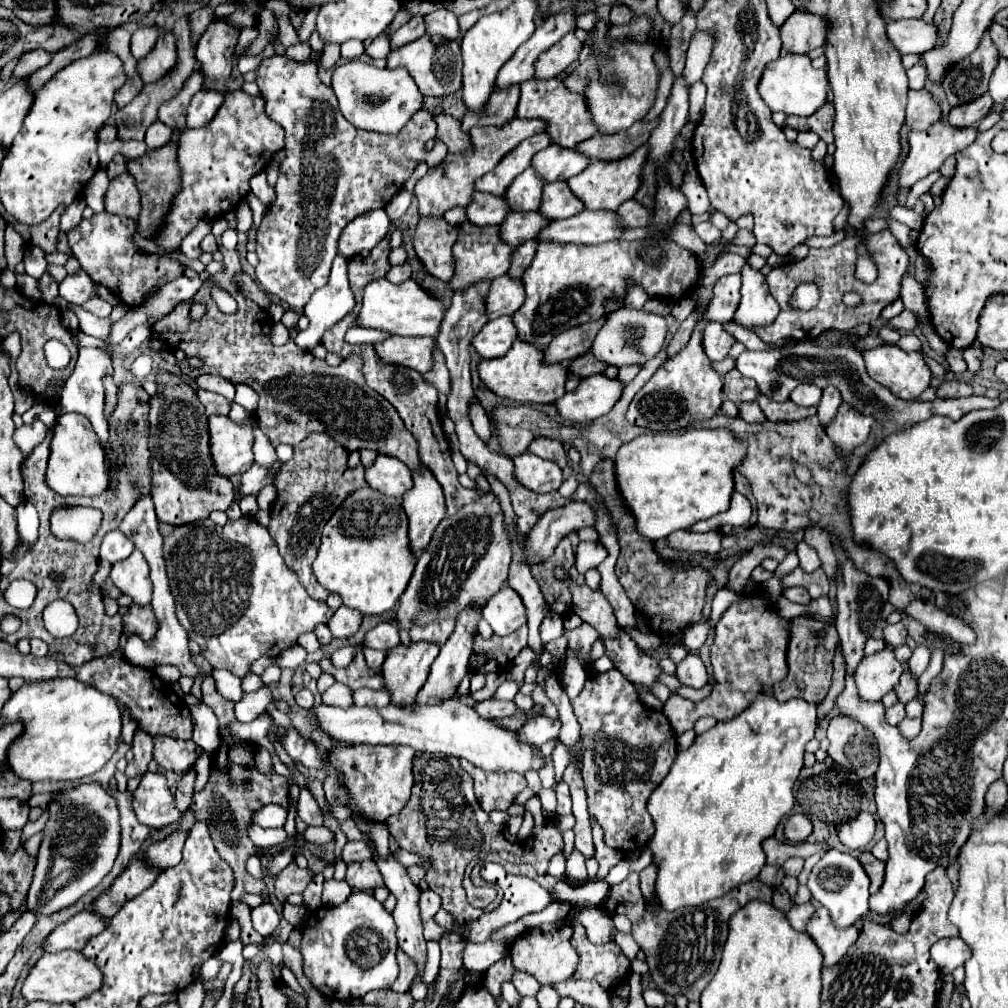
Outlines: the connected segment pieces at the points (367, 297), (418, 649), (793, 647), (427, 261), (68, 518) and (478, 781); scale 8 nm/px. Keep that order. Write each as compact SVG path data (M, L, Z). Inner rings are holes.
M386 278L372 280L364 288L364 304L358 316L358 326L386 330L398 336L436 336L444 320L444 302L440 296L428 292L420 282L414 279L402 284L392 284Z
M400 642L396 648L388 650L388 658L382 664L382 676L394 704L408 706L414 702L438 652L440 646L432 646L432 642Z
M798 616L792 620L790 644L788 644L788 676L772 686L772 696L778 702L788 702L790 698L802 698L820 704L830 688L832 680L832 658L838 644L838 632L832 622L822 622L816 616Z
M420 218L414 232L414 248L424 268L440 278L452 280L456 262L452 258L452 246L458 238L458 228L444 218Z
M64 506L52 512L50 530L56 538L66 542L86 544L100 528L102 514L90 506Z
M460 760L460 766L472 776L474 792L482 810L508 810L518 792L526 788L526 778L518 774L486 774L472 766L468 760Z

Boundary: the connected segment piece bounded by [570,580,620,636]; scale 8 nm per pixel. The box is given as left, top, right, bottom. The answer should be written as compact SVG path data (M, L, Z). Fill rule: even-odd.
M570 580L570 590L572 590L572 612L578 614L592 628L596 628L600 636L616 634L616 630L620 630L612 606L602 592L592 590L586 584L578 586L574 580Z

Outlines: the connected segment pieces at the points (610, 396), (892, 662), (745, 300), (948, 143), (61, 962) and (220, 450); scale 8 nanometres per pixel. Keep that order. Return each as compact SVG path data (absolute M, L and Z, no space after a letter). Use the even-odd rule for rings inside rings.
M594 374L592 378L582 378L576 390L566 392L560 400L556 400L556 408L568 420L592 422L612 410L612 406L620 400L622 390L624 382L620 378Z
M882 648L860 660L860 666L854 672L858 692L864 700L876 702L890 692L902 676L902 666L898 664L892 648Z
M748 264L742 270L742 290L740 306L732 318L742 328L758 330L770 326L780 312L776 300L770 296L764 276L758 270L752 270Z
M940 120L922 132L916 132L916 130L910 132L910 138L908 138L910 152L908 152L908 156L902 164L902 170L900 170L900 188L908 190L908 188L912 188L914 182L926 178L930 172L936 172L948 156L952 156L952 154L964 150L968 144L972 144L976 134L978 134L976 128L972 128L972 126L970 128L956 128L948 120Z
M62 950L56 954L44 954L30 970L22 994L28 1002L32 1000L46 1000L46 1002L72 1002L76 1004L80 998L86 998L88 994L94 994L102 986L102 974L100 968L90 960L84 958L78 950Z
M210 416L210 442L212 458L216 468L224 476L248 470L254 464L254 426L256 420L250 418L244 424L236 424L230 416Z

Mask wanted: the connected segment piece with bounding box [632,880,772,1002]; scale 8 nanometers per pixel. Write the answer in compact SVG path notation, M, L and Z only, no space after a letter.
M752 880L748 884L736 886L730 894L696 908L680 908L676 912L666 912L658 908L656 914L646 912L644 920L634 924L632 936L638 942L640 950L644 950L646 954L646 964L656 988L668 996L684 994L690 1002L698 1002L702 990L716 974L722 946L728 936L728 918L746 902L756 898L770 902L772 890L760 886L758 880Z

